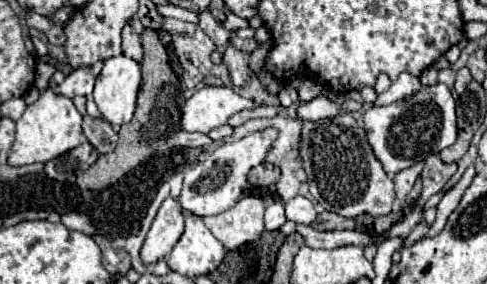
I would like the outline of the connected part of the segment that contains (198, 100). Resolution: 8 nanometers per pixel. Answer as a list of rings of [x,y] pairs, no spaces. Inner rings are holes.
[[[203,86],[185,102],[181,114],[181,130],[207,134],[209,130],[225,124],[229,116],[245,108],[257,108],[257,102],[245,100],[227,86]]]

